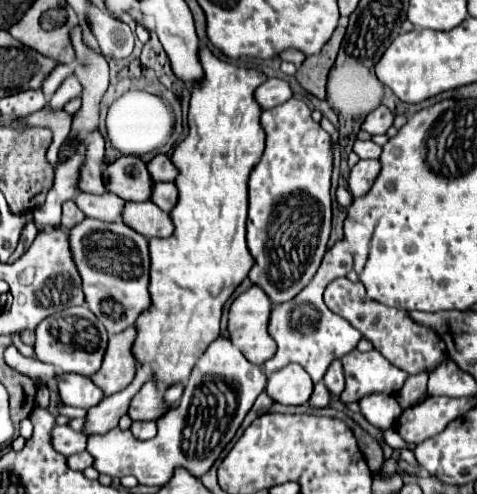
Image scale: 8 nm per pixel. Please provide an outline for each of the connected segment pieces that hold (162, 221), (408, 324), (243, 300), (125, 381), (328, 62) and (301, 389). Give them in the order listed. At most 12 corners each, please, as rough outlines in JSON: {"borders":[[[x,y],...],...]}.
{"borders":[[[126,203],[122,219],[144,237],[170,237],[174,223],[154,203]],[[332,281],[324,301],[410,375],[446,347],[406,311],[370,301],[360,282]],[[252,285],[228,311],[228,337],[264,367],[276,343],[268,335],[272,303]],[[136,325],[112,335],[94,383],[112,395],[128,387],[138,361]],[[348,19],[318,55],[308,55],[296,73],[300,85],[326,99],[326,77],[336,61]],[[298,365],[268,377],[266,393],[282,405],[304,405],[312,379]]]}

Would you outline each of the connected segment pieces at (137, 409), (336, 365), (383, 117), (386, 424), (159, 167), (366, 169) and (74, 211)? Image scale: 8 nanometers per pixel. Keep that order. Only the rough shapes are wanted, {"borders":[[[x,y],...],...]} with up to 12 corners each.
{"borders":[[[156,383],[132,399],[134,421],[156,421],[170,407]],[[340,361],[324,375],[328,391],[334,397],[344,391],[344,373]],[[380,105],[366,117],[362,129],[386,133],[394,113]],[[368,395],[360,401],[366,421],[394,427],[404,411],[392,395]],[[156,155],[148,163],[154,181],[174,181],[178,169],[168,155]],[[378,159],[358,161],[348,177],[354,197],[370,191],[380,173]],[[74,201],[64,205],[64,225],[70,229],[86,215]]]}

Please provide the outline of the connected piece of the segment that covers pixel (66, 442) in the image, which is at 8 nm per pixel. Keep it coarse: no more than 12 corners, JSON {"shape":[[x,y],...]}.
{"shape":[[56,427],[52,445],[66,457],[86,449],[86,435]]}

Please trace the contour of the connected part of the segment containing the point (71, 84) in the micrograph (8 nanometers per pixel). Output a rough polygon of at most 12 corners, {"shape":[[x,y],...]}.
{"shape":[[70,77],[48,101],[54,111],[80,97],[80,81]]}

